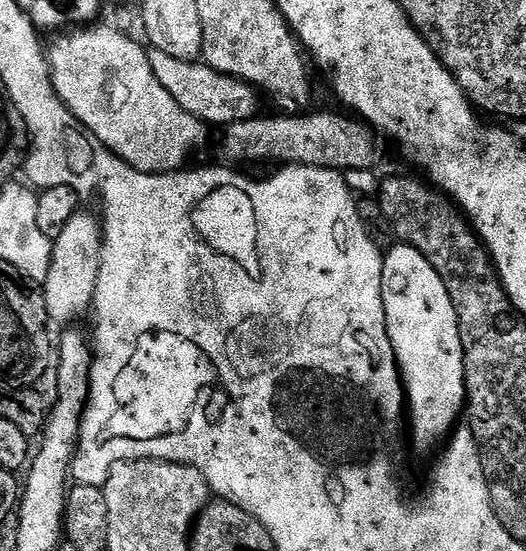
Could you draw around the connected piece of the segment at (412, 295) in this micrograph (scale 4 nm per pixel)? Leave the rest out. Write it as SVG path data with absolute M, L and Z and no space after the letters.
M393 245L386 250L383 259L387 330L403 378L410 436L411 433L415 436L417 448L431 449L456 428L455 420L465 413L467 368L463 362L459 320L453 299L449 299L449 291L429 259L412 245Z

